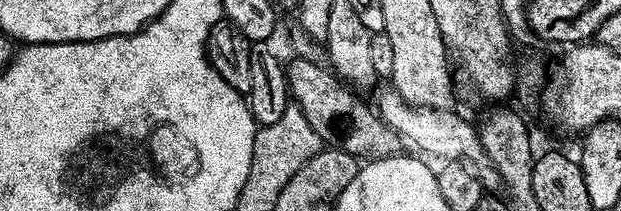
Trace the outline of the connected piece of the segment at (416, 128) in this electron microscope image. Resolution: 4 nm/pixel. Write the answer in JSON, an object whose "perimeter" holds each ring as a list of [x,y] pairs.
{"perimeter":[[[386,89],[379,95],[377,110],[382,119],[393,128],[400,140],[412,143],[420,152],[428,151],[436,155],[439,161],[462,161],[470,165],[479,180],[483,183],[483,190],[487,193],[495,193],[500,190],[499,174],[497,169],[489,161],[485,149],[479,140],[479,132],[476,124],[466,123],[459,115],[454,115],[454,110],[438,111],[428,107],[414,107],[409,105],[399,96],[394,89]]]}

